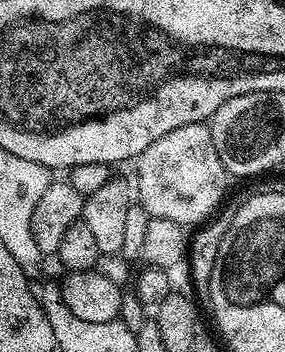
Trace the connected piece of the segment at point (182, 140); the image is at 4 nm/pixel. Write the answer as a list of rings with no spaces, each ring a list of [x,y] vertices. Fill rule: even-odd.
[[[193,123],[180,129],[172,129],[172,133],[166,133],[164,137],[160,137],[160,141],[152,141],[152,145],[148,145],[148,149],[138,155],[136,166],[136,199],[152,219],[168,217],[168,221],[176,221],[182,227],[190,229],[205,223],[223,206],[222,198],[226,195],[228,172],[220,161],[220,153],[216,153],[216,144],[212,142],[212,133],[206,123]]]

